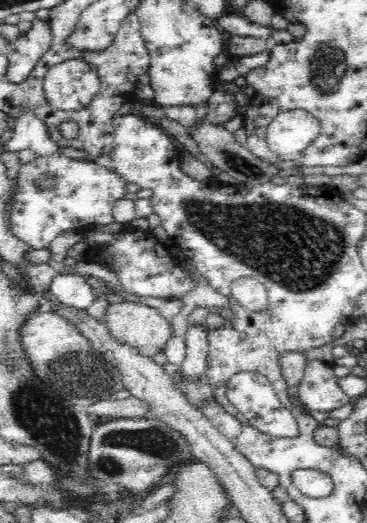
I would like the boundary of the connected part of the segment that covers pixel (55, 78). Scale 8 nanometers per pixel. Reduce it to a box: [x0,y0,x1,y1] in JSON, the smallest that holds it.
[44,58,99,112]

